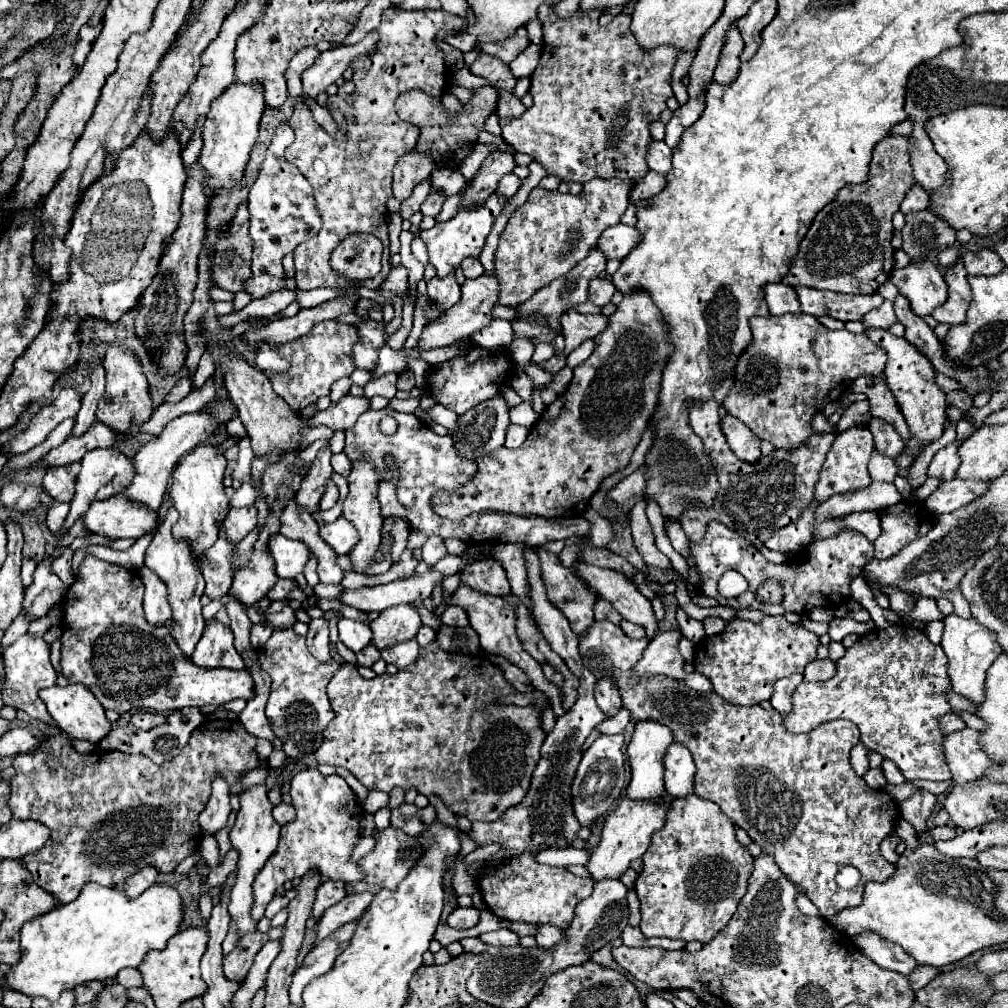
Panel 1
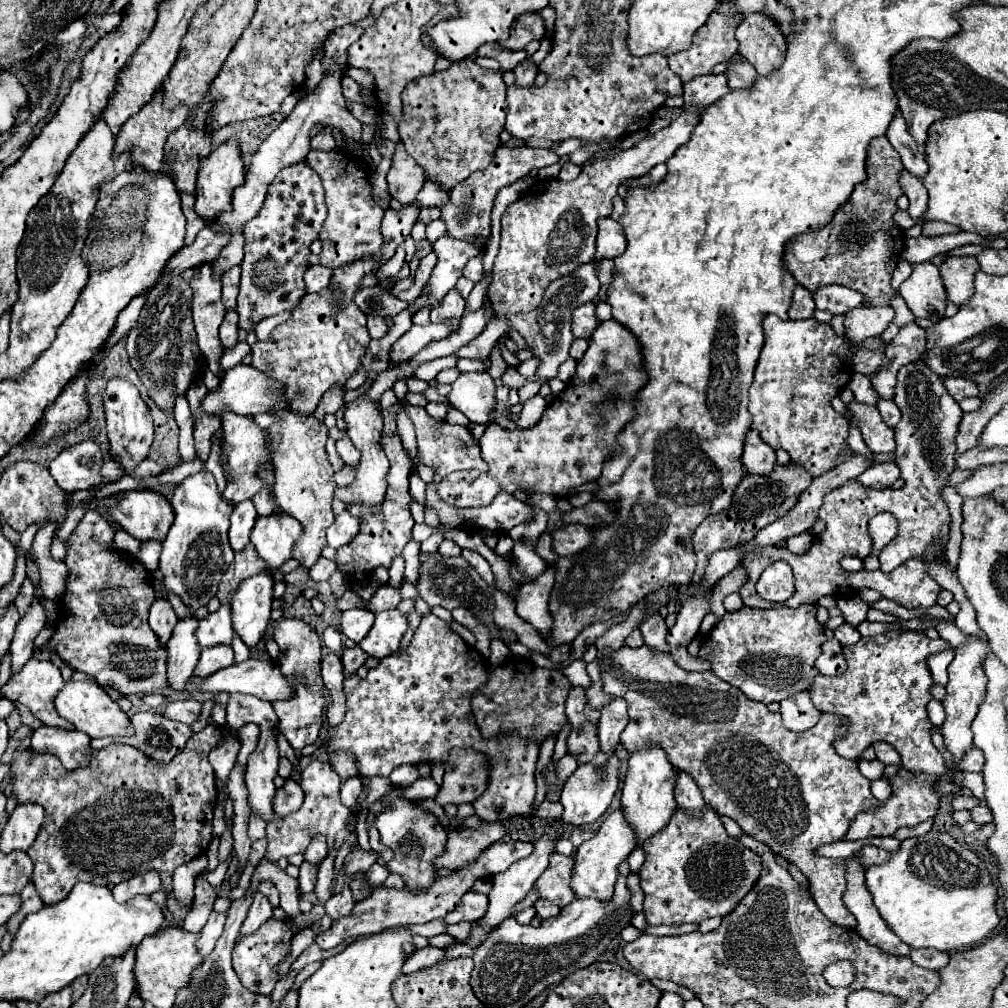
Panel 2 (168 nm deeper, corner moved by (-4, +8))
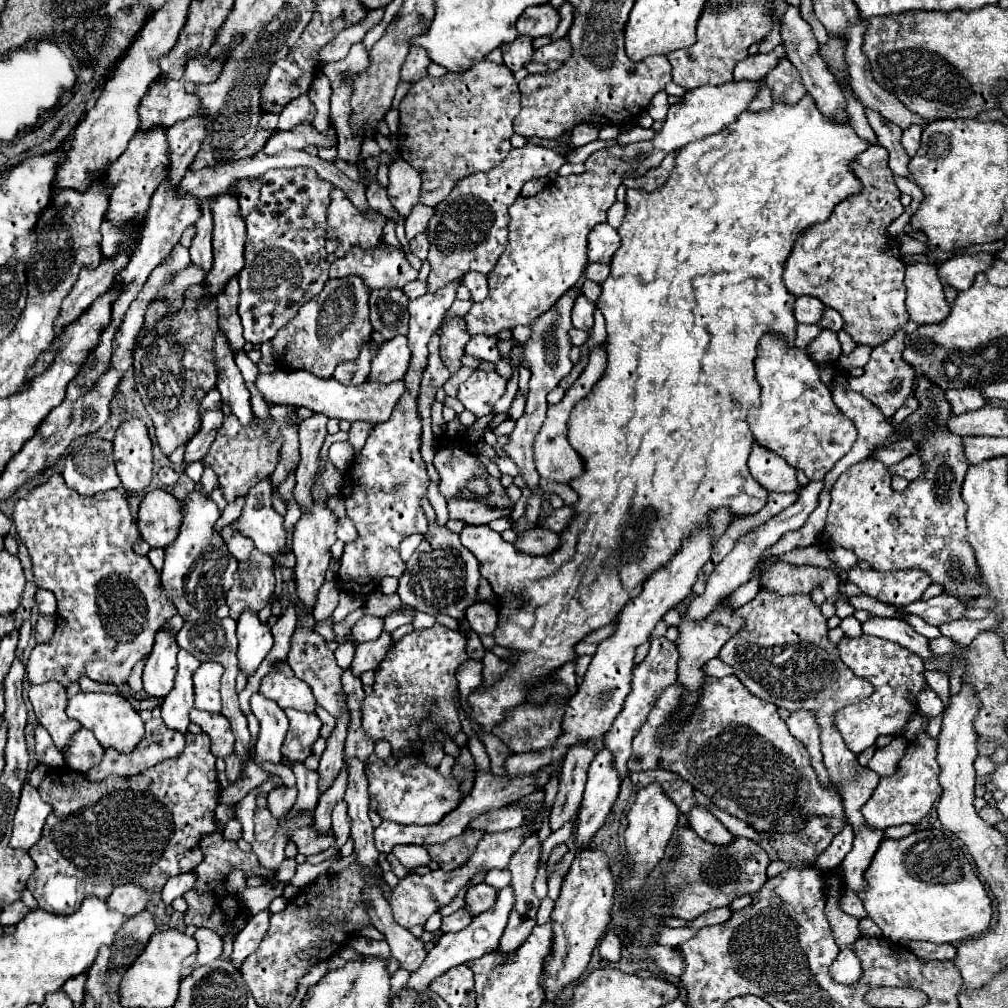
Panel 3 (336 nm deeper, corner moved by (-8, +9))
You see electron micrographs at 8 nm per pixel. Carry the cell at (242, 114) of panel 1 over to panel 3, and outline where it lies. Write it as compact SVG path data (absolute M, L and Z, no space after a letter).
M231 193L217 195L217 199L211 205L211 211L213 211L213 219L215 219L215 227L213 227L213 255L215 255L215 261L213 261L213 271L207 273L207 279L205 279L203 287L205 287L205 295L215 297L225 289L225 285L229 283L231 277L239 275L239 271L245 265L245 259L243 259L245 221L239 215L239 203L237 203L235 195L231 195Z

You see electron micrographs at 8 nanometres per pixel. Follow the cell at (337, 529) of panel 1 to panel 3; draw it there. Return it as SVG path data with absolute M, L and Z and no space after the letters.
M341 517L337 521L337 539L343 541L343 543L349 543L349 541L357 539L357 529L355 529L355 525L349 517Z

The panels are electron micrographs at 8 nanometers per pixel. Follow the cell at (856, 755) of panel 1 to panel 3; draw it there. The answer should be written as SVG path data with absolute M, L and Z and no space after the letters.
M895 737L887 747L875 751L875 755L869 761L869 769L879 773L881 777L893 775L899 759L905 755L905 749L907 749L907 739L905 737Z

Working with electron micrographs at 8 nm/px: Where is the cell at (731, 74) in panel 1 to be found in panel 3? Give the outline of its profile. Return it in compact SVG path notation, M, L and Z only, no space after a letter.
M761 83L759 93L753 97L753 101L751 101L751 105L749 105L749 111L765 111L765 109L769 109L769 107L773 107L771 91L769 91L769 87L767 87L765 83Z

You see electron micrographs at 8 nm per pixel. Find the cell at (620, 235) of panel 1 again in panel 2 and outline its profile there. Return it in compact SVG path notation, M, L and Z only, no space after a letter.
M601 218L597 220L599 224L599 234L597 234L597 252L595 258L615 258L621 252L625 252L627 238L625 230L621 230L621 224L613 218Z

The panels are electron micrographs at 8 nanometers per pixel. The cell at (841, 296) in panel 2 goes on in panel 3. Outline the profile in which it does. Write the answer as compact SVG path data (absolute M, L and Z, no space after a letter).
M825 309L825 315L821 317L821 323L819 323L819 327L821 329L831 329L831 331L841 331L841 327L843 327L843 317L835 311L835 309Z

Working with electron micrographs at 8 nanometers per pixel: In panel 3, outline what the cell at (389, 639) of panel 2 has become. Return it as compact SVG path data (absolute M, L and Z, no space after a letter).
M381 633L381 637L377 641L369 641L369 643L359 643L355 647L355 657L353 657L353 675L361 677L365 671L377 669L379 663L385 659L387 651L391 645L391 635L389 633Z

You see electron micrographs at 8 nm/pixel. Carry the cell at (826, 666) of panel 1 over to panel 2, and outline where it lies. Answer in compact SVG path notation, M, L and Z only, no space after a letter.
M835 638L827 640L821 646L821 654L819 654L815 666L821 674L827 674L827 676L839 676L839 674L845 672L847 664L845 664L845 658L843 658L843 650L841 650L841 644Z

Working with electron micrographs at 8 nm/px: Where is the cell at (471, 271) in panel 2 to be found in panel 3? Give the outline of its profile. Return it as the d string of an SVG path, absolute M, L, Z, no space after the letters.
M467 273L463 285L471 291L473 301L483 301L487 297L487 277L483 273Z

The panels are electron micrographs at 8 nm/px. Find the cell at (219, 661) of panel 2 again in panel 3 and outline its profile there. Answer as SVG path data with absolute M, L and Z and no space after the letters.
M201 663L201 667L193 673L195 709L213 713L221 711L221 695L219 695L221 675L223 675L221 663Z

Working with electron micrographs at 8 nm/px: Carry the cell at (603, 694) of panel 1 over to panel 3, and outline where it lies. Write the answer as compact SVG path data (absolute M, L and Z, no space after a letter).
M603 747L595 755L587 771L587 785L577 815L577 835L573 835L575 847L579 851L589 849L593 835L605 825L607 815L619 793L619 777L613 767L611 753Z

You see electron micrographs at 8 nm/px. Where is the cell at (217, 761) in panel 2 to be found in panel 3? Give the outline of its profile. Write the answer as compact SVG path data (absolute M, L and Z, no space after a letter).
M191 709L191 721L197 723L211 737L211 753L215 757L227 757L233 753L235 737L229 727L229 721L221 713Z

